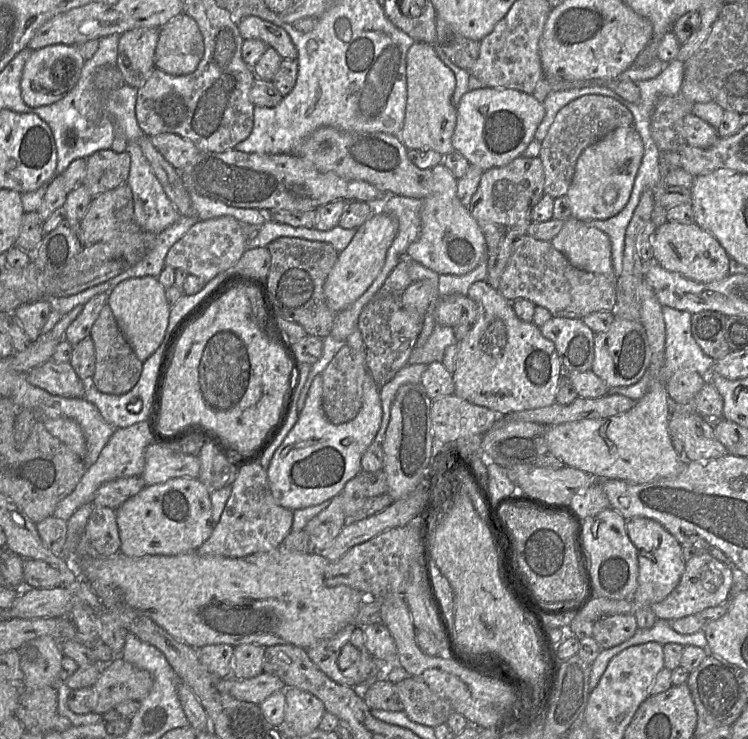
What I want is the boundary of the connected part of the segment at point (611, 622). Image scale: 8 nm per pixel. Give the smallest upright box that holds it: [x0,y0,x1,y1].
[592,614,637,649]

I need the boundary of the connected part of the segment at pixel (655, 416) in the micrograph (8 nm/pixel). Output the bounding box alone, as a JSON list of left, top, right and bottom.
[545,279,686,484]

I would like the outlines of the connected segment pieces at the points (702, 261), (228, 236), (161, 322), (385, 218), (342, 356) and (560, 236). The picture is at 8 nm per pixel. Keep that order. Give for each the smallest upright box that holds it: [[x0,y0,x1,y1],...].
[[650,221,730,283],[165,216,247,282],[107,276,171,362],[324,206,398,313],[321,345,367,425],[551,217,615,282]]

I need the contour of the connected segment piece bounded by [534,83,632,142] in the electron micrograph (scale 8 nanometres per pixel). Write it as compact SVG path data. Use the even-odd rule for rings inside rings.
M589 83L566 90L552 92L538 93L537 91L535 92L535 94L538 94L539 98L542 99L542 103L545 108L545 116L537 127L537 130L534 135L534 140L539 142L542 142L545 136L547 135L547 132L551 124L553 123L557 113L568 103L581 96L593 94L611 97L620 102L622 105L628 108L630 112L632 112L632 110L628 107L626 103L623 102L621 98L613 95L617 94L616 92L607 88L604 84L601 83Z

